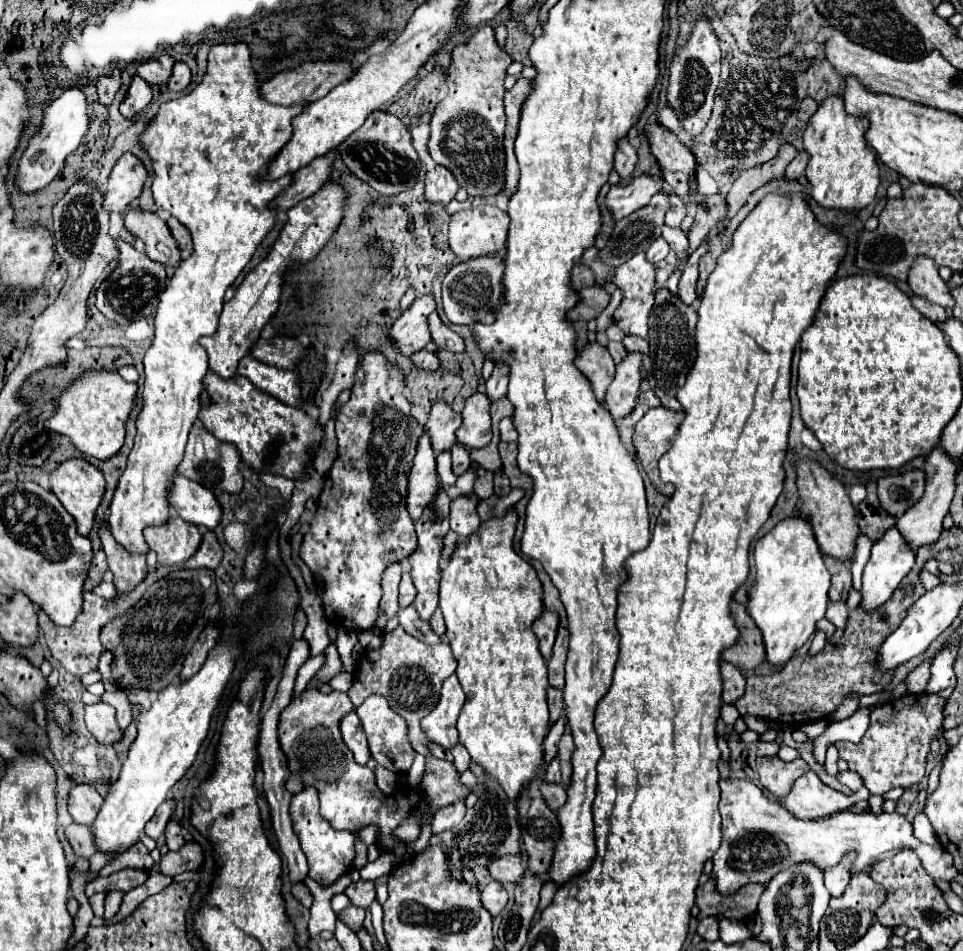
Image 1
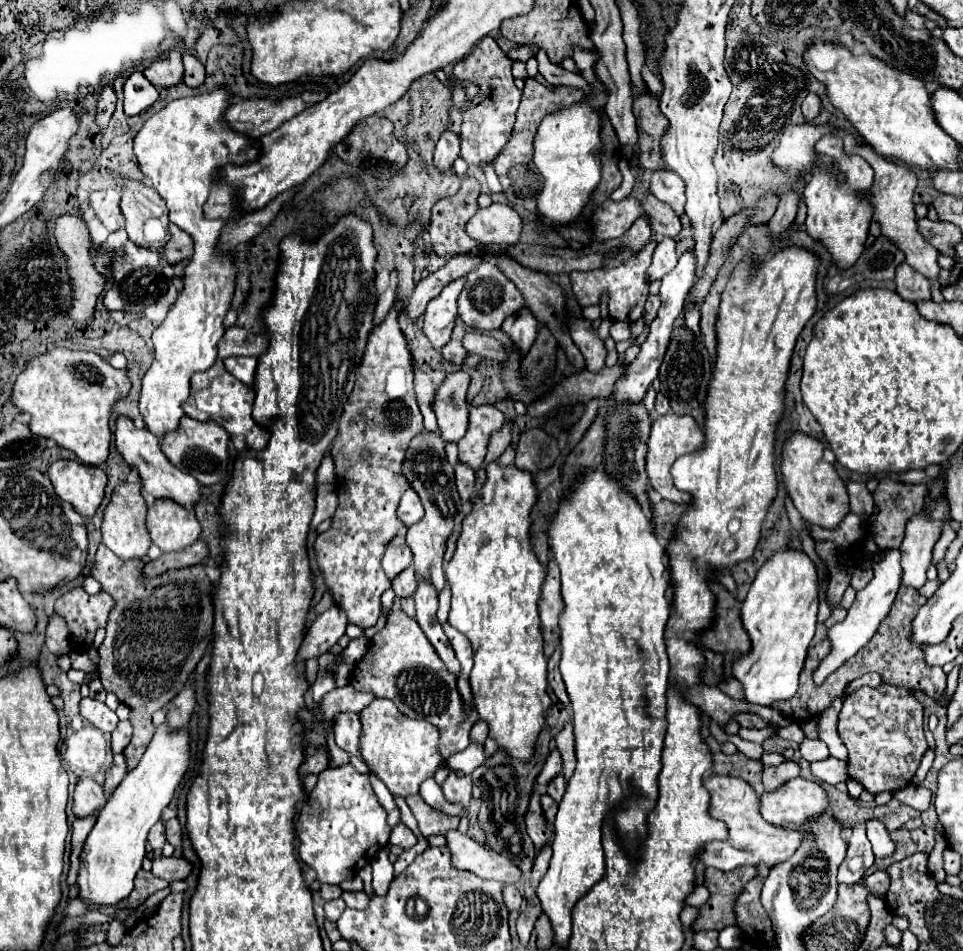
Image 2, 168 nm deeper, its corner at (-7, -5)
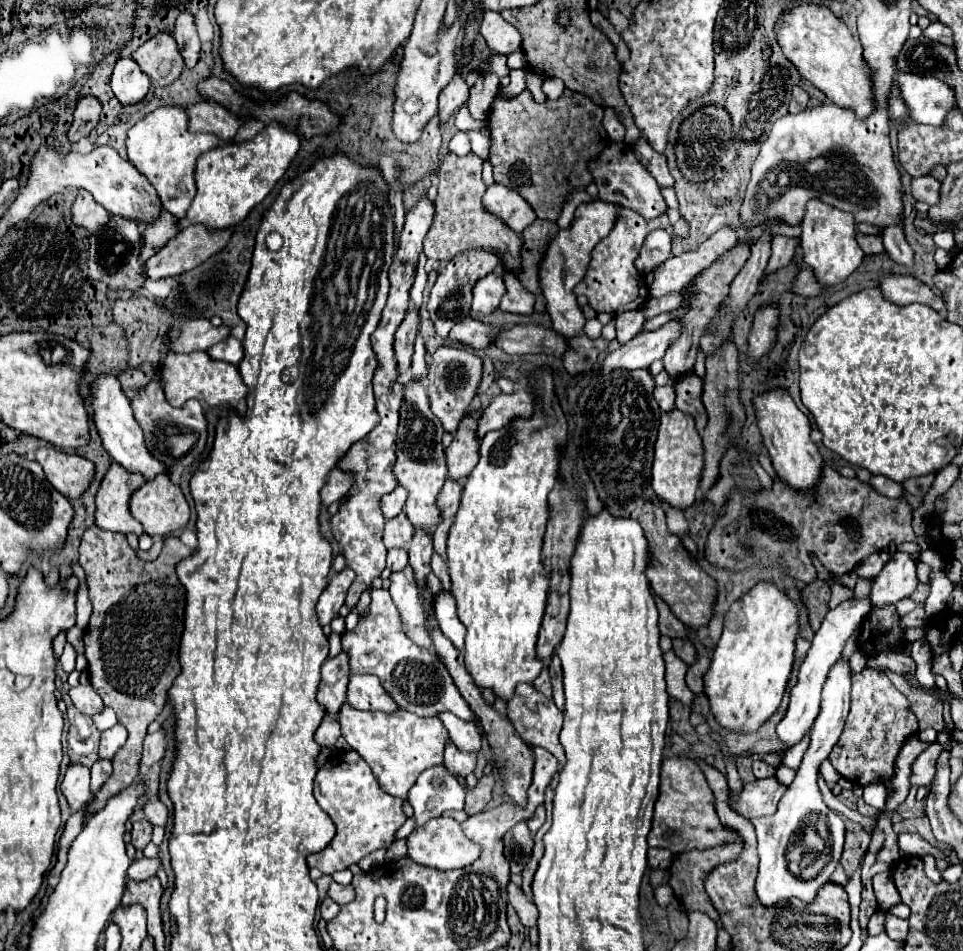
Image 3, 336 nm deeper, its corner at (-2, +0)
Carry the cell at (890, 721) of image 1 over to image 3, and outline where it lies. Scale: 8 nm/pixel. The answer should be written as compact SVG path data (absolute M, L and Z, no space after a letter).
M863 668L851 680L851 710L845 720L843 734L833 746L829 760L835 770L857 786L875 782L891 782L895 774L895 760L903 744L917 734L917 718L907 696L903 696L883 670Z

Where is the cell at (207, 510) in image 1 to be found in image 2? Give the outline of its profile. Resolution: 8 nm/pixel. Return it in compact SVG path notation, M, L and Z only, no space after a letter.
M120 415L116 419L114 443L116 443L116 451L122 455L124 463L130 469L134 469L138 473L138 477L142 479L142 489L146 493L150 493L152 497L172 497L176 503L184 505L186 509L192 509L196 505L196 501L200 499L200 485L198 485L198 481L192 475L176 469L164 457L158 437L152 435L146 427L136 427L136 423L130 417Z

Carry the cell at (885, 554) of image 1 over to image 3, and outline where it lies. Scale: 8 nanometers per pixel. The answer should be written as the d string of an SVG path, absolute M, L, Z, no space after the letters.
M851 596L849 600L845 600L843 604L839 604L835 610L829 610L821 628L815 632L815 638L811 642L811 648L801 664L799 670L799 682L797 686L791 690L791 704L787 708L785 718L779 722L777 726L777 736L781 742L785 742L789 748L793 744L797 744L813 726L817 714L819 714L819 704L821 704L821 690L823 690L823 680L827 680L827 672L831 670L831 664L835 664L835 660L839 660L845 642L855 634L855 630L859 628L861 620L869 614L871 610L871 602L869 596L863 598L855 598Z

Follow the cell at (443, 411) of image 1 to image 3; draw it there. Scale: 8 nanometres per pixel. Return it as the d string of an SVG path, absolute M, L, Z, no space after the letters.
M441 346L429 364L429 378L427 378L427 394L431 402L431 412L441 420L445 432L455 434L457 426L473 400L477 386L481 382L481 358L473 354L469 348L447 348Z

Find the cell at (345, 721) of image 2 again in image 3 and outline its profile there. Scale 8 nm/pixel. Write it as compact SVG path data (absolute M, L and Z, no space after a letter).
M341 652L337 658L327 660L321 668L321 684L317 690L317 700L325 708L325 714L337 720L339 708L345 704L345 692L349 682L347 654Z

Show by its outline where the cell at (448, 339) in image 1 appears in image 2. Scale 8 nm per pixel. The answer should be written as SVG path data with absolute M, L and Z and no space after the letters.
M470 331L470 333L464 335L462 343L468 349L468 353L488 357L488 359L496 359L496 361L506 361L508 359L508 349L498 339L486 335L486 333Z

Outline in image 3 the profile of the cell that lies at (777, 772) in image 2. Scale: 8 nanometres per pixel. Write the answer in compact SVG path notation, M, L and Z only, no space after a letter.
M755 760L753 762L753 774L755 778L769 778L769 776L775 776L775 766L763 762L763 760Z

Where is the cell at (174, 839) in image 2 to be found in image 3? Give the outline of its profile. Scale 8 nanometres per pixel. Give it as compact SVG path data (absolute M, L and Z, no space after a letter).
M151 800L151 802L147 802L147 804L143 806L143 812L145 812L147 820L149 820L153 826L161 826L161 828L165 828L167 822L169 822L169 810L167 810L165 804L159 802L159 800Z

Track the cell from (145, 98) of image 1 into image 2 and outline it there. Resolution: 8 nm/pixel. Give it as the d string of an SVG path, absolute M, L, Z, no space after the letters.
M140 71L132 73L124 83L124 113L126 115L138 115L140 111L154 105L158 99L158 91L154 85L148 85L144 81L144 75Z

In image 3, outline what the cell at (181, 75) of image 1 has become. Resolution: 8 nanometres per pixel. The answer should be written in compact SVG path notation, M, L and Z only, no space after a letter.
M183 12L177 22L175 22L175 30L173 30L173 38L179 46L179 52L185 60L187 68L193 68L199 62L199 50L201 50L201 40L197 36L197 28L193 22L193 16L189 12Z

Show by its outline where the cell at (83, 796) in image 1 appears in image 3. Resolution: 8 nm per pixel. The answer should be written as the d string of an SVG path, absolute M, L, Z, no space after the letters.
M71 764L67 768L67 772L65 772L61 792L67 798L73 812L81 810L91 798L91 792L89 792L89 768L85 768L81 764Z

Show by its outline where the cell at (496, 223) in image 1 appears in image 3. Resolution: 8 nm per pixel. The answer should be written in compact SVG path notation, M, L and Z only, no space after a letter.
M493 184L483 194L483 208L493 216L499 216L515 234L521 234L535 220L533 208L511 188Z

